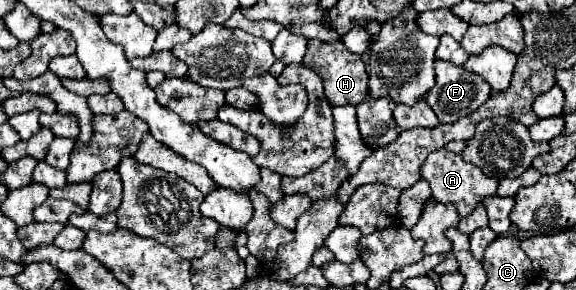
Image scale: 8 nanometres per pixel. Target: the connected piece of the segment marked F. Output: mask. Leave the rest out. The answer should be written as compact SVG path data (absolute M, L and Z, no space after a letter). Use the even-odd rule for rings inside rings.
M435 61L435 75L437 75L435 87L425 93L425 101L435 111L435 115L439 117L441 123L453 123L461 117L471 115L491 95L489 83L485 83L485 79L481 79L479 75L473 75L473 73L465 71L463 67L457 67L457 65L445 63L445 61Z

